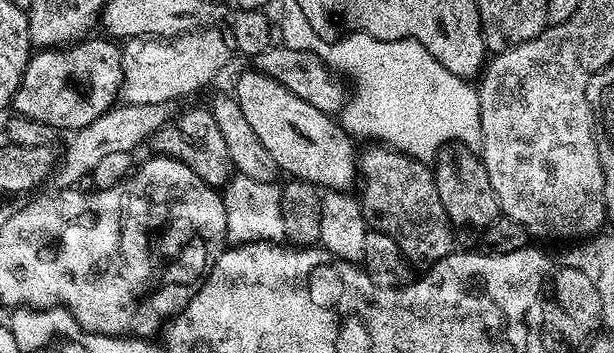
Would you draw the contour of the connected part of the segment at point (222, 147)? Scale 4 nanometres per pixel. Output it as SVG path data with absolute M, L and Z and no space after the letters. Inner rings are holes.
M209 107L190 108L173 117L167 124L160 126L148 141L151 153L167 156L176 162L184 162L188 170L192 170L206 184L221 189L232 175L230 159L228 158L228 145L216 127L216 118L212 118Z

